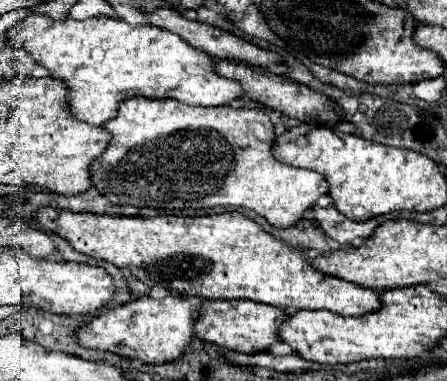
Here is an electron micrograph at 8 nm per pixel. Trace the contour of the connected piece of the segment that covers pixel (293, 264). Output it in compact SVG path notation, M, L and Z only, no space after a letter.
M42 207L32 219L64 237L82 255L128 269L144 285L162 285L180 295L204 299L250 299L278 309L328 309L338 315L362 315L378 309L378 293L312 269L300 251L264 233L242 213L196 217L110 217Z

